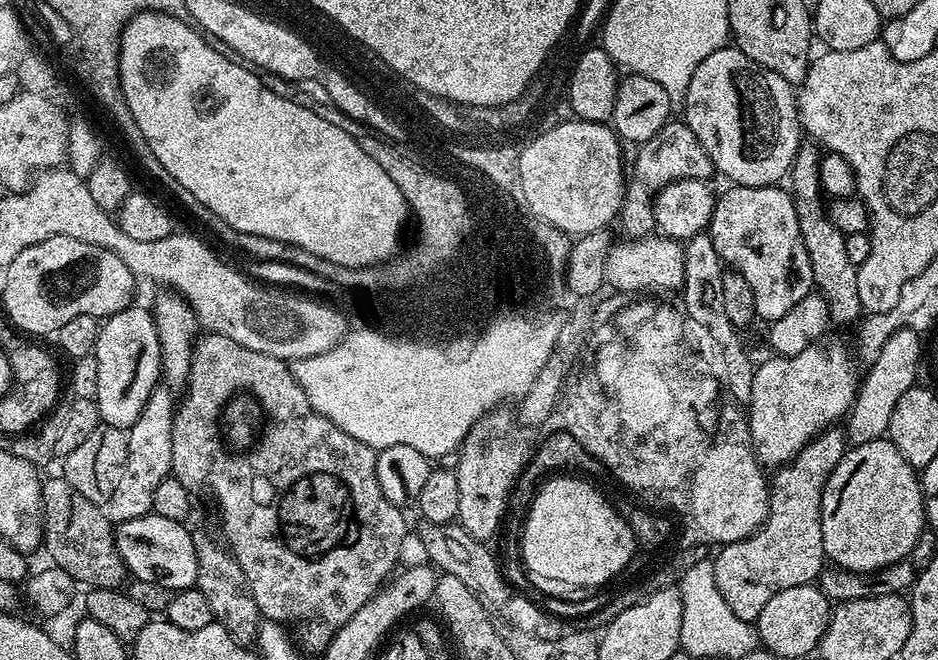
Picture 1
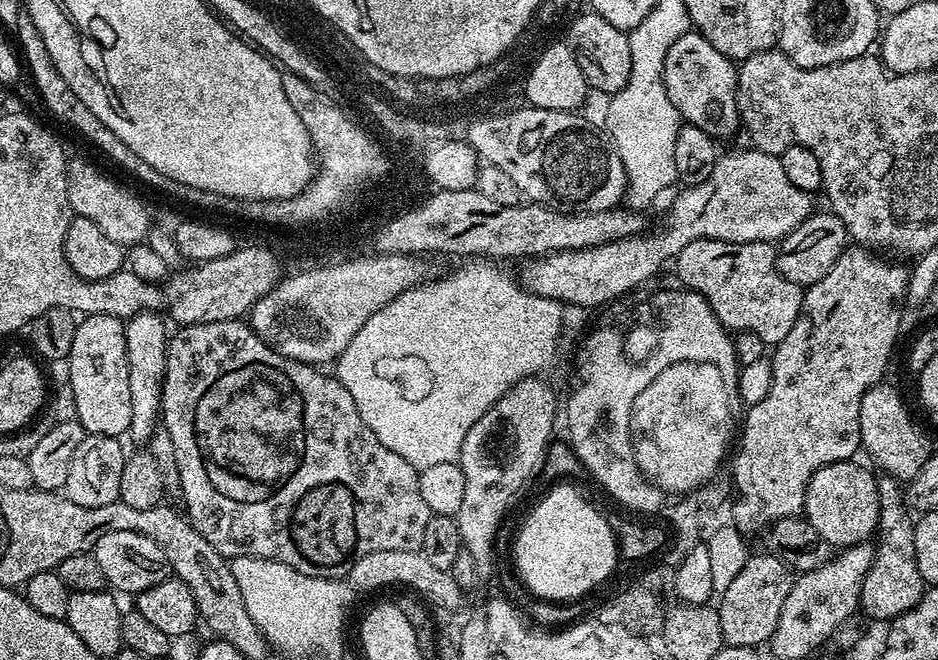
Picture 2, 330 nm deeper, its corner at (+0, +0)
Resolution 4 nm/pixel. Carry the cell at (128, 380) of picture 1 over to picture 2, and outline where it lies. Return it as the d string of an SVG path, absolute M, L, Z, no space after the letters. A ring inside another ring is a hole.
M85 315L83 317L83 319L81 319L79 321L79 323L77 323L77 325L76 325L76 333L74 334L74 346L70 350L70 354L68 355L68 360L70 361L70 363L72 363L72 365L70 366L70 374L68 376L67 383L70 385L71 401L74 403L74 407L75 407L75 419L80 421L80 424L84 428L85 433L88 433L88 434L91 434L94 436L114 436L117 438L123 437L123 435L122 435L123 432L125 435L125 433L127 433L129 431L129 429L131 429L131 426L132 426L132 403L130 402L130 374L128 373L128 338L126 335L125 321L119 320L118 317L116 317L116 316L89 316L89 315Z

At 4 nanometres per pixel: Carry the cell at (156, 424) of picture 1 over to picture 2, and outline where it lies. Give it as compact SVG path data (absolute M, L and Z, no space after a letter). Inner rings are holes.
M139 312L126 324L128 338L128 373L130 374L130 402L132 426L130 436L148 440L162 416L164 403L164 375L168 370L168 341L170 328L164 325L165 317L158 312Z

